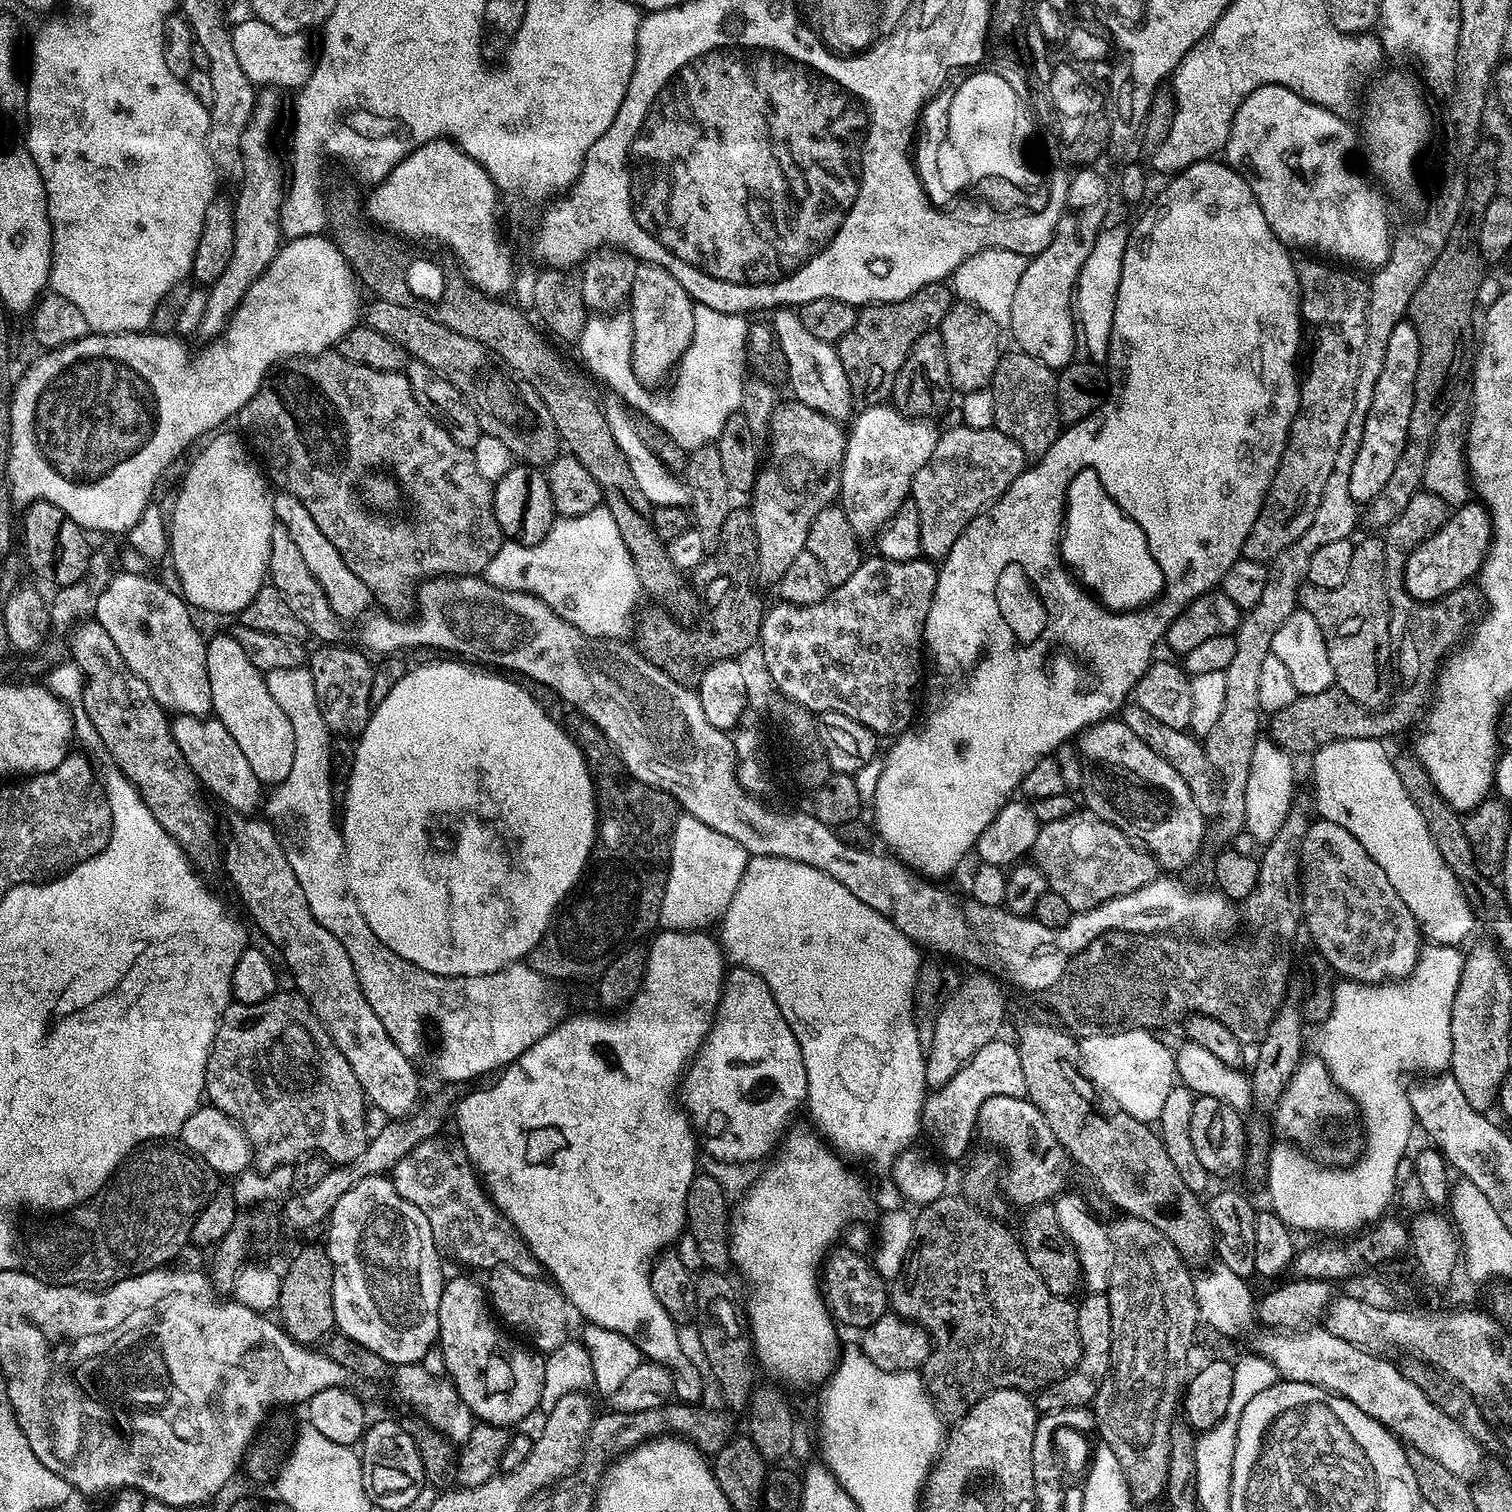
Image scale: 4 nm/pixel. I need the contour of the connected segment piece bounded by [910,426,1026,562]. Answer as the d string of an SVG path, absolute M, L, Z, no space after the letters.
M957 426L949 432L941 431L940 440L934 446L934 454L930 454L926 466L922 466L922 470L918 470L918 474L914 474L912 479L910 498L915 502L918 510L921 553L928 554L931 548L936 548L937 558L935 559L943 562L950 554L954 542L958 542L967 524L975 516L981 515L985 509L995 504L1000 499L1000 495L1010 486L1010 482L1014 482L1014 478L1018 478L1018 474L1024 471L1025 467L1026 457L1022 446L1018 446L1014 438L999 432L995 426L991 428Z

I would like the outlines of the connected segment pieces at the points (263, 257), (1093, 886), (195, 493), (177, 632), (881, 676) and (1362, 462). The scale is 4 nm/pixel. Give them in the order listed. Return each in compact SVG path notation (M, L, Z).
M265 87L257 95L253 114L242 133L242 161L245 162L245 178L238 185L240 193L236 196L236 205L230 208L234 246L226 262L226 270L207 289L206 310L198 329L199 335L216 338L228 327L228 319L242 302L246 290L266 270L266 266L282 247L280 231L280 208L286 195L286 172L280 169L280 160L268 149L272 140L272 123L276 120L276 111L280 108L281 93L275 87Z
M1087 810L1072 812L1066 818L1058 818L1058 822L1041 824L1034 849L1034 862L1047 876L1049 889L1060 894L1073 913L1085 912L1087 908L1098 906L1115 896L1130 894L1158 876L1158 867L1151 855L1137 847L1114 825L1104 822Z
M223 432L213 435L207 441L209 444L191 457L189 472L178 484L180 493L176 496L172 516L170 512L170 561L180 579L179 591L193 609L239 614L266 584L274 517L265 473L252 465L253 457L239 435Z
M123 571L113 575L98 598L95 623L110 634L126 666L130 666L130 670L150 686L150 694L154 694L165 710L182 716L207 717L212 712L212 702L205 637L200 637L189 605L175 591L172 593L151 578L148 574Z
M876 554L873 555L873 560L868 560L868 558L861 559L858 570L854 574L850 574L850 578L846 578L846 582L835 585L829 591L828 595L825 596L822 602L817 604L789 604L787 602L776 602L776 605L769 607L764 613L764 621L760 627L760 639L758 641L758 652L761 652L764 655L764 668L768 671L768 676L770 679L776 683L776 688L781 693L779 694L785 700L793 700L796 704L800 704L803 708L807 708L809 712L815 714L818 712L837 712L838 714L846 714L846 718L854 718L854 722L858 722L862 726L866 726L872 732L876 733L877 737L884 738L895 738L900 735L901 732L909 731L910 725L913 723L912 715L917 715L918 712L918 696L916 700L916 687L921 687L922 676L920 680L920 648L922 652L922 645L924 644L924 627L926 626L926 618L930 614L930 602L934 598L934 590L936 589L936 577L938 575L938 568L935 563L927 564L927 559L917 558L915 560L886 560L883 556Z
M1410 322L1394 326L1386 345L1386 363L1378 374L1378 386L1374 386L1374 402L1370 402L1370 414L1366 414L1366 430L1362 434L1362 446L1358 446L1358 458L1350 466L1350 498L1357 502L1371 502L1386 486L1398 458L1402 458L1404 444L1410 430L1410 410L1414 410L1414 382L1418 378L1420 347L1418 334Z

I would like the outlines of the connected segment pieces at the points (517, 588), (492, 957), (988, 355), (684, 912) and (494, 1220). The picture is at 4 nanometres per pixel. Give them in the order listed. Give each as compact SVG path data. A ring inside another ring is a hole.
M603 506L590 510L581 516L560 518L553 523L544 540L536 544L519 542L501 543L498 554L490 558L490 566L482 574L483 579L499 588L508 588L512 592L529 592L537 596L546 606L557 613L585 636L595 638L624 638L633 631L632 611L642 597L642 589L638 582L638 574L634 570L634 562L630 558L630 550L626 550L626 542L618 534L610 510Z
M452 663L456 664L424 664L421 668L413 667L404 675L402 682L398 682L398 686L394 686L394 690L390 690L390 694L386 694L384 701L375 705L366 730L360 733L358 737L352 776L348 779L346 802L342 806L344 863L348 869L348 885L358 902L358 910L362 910L362 918L366 918L370 930L374 930L377 938L386 946L390 946L390 950L394 950L394 954L406 958L406 962L410 962L414 966L418 966L422 971L429 972L430 974L438 974L439 976L481 976L482 974L497 972L508 967L510 964L523 961L531 953L532 949L536 947L536 943L542 938L542 934L546 934L548 925L552 923L552 918L556 915L558 909L568 899L573 889L579 885L586 869L589 867L590 857L593 855L594 849L598 844L596 790L592 782L592 776L588 773L588 763L584 761L584 755L580 752L580 748L576 745L575 740L572 739L571 735L563 727L560 729L544 713L543 706L526 689L519 688L512 680L503 680L500 677L503 675L492 674L496 676L487 676L484 673L487 671L477 670L467 663Z
M953 303L952 309L942 318L938 331L946 346L946 366L950 370L950 382L957 393L973 392L991 385L996 363L1001 358L1000 336L1002 329L990 318L982 314L973 304Z
M677 815L670 833L668 872L660 903L659 927L690 932L707 929L707 924L715 925L730 906L730 898L734 898L734 890L738 890L738 882L742 882L749 859L747 850L732 838L710 830L710 826L698 822L698 818Z
M459 1139L422 1141L394 1165L390 1179L406 1202L418 1206L418 1210L426 1214L436 1247L447 1259L449 1256L468 1268L509 1268L535 1280L541 1279L538 1258L532 1256L528 1243L492 1201Z

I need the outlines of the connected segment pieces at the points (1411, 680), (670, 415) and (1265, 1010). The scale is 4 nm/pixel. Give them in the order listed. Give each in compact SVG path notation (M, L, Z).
M1421 490L1410 498L1402 514L1385 527L1386 534L1382 536L1384 585L1391 612L1390 634L1398 679L1398 687L1387 706L1381 710L1363 708L1335 686L1322 690L1322 694L1297 695L1296 700L1286 706L1286 710L1278 710L1267 717L1266 732L1272 743L1293 754L1314 754L1322 745L1335 740L1383 741L1386 736L1404 732L1425 719L1436 692L1437 672L1447 657L1450 630L1462 630L1469 623L1470 626L1473 620L1481 617L1484 610L1482 593L1476 586L1459 588L1435 601L1415 599L1406 590L1404 570L1410 553L1421 541L1440 529L1449 515L1449 505L1442 498Z
M705 304L693 305L694 330L687 350L680 356L668 391L650 390L633 373L633 324L631 315L596 314L589 317L582 330L578 347L589 370L605 380L608 390L617 395L627 407L639 412L666 435L693 452L715 443L726 419L741 409L746 398L743 381L747 365L749 321L737 312L713 310Z
M1293 803L1290 814L1286 814L1286 822L1282 822L1282 830L1278 830L1278 834L1263 845L1264 853L1259 853L1258 882L1254 890L1250 890L1246 901L1252 948L1220 944L1224 942L1201 942L1196 938L1185 939L1188 940L1185 944L1179 944L1176 938L1166 934L1153 938L1134 932L1108 932L1072 957L1068 961L1068 969L1056 984L1056 1008L1060 1011L1059 1019L1063 1027L1080 1038L1102 1036L1106 1032L1124 1032L1127 1028L1156 1030L1159 1024L1174 1019L1176 1015L1200 1012L1222 1022L1222 1026L1226 1026L1226 1030L1230 1030L1241 1045L1259 1042L1290 987L1288 975L1292 972L1292 943L1296 940L1296 931L1302 928L1300 847L1309 823L1307 806Z

